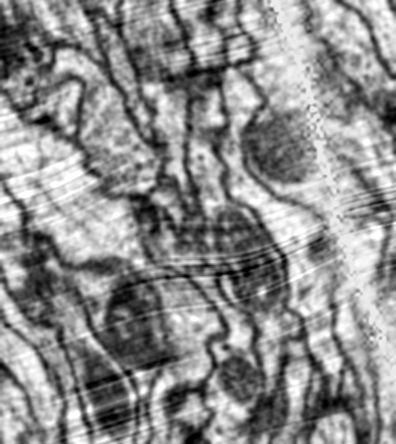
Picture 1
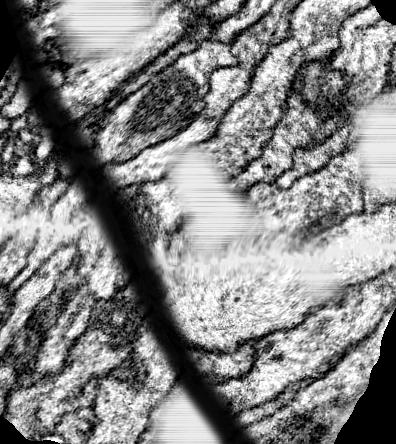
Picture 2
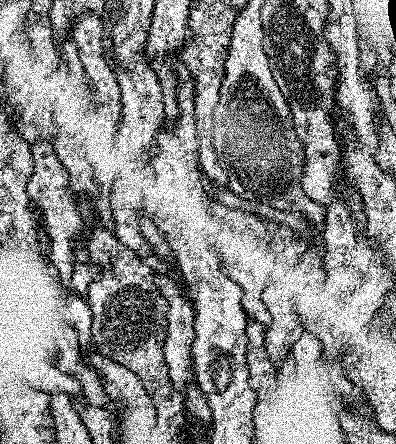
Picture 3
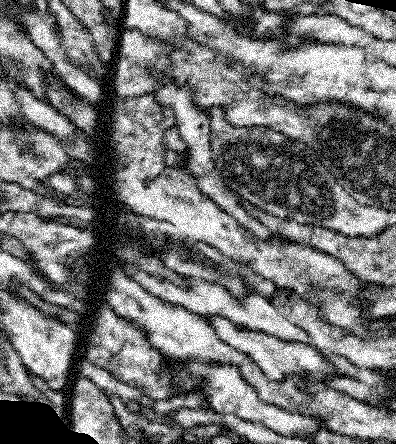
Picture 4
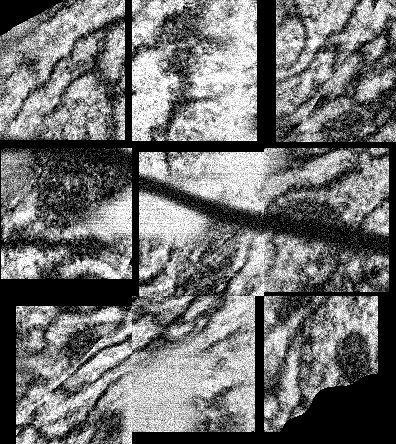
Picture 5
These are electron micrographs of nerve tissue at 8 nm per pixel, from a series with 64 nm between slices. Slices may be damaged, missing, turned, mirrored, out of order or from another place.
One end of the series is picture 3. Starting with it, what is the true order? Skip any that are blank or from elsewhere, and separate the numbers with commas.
3, 4, 5, 1, 2

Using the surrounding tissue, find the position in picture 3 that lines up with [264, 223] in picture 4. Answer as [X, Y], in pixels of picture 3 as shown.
[202, 150]

